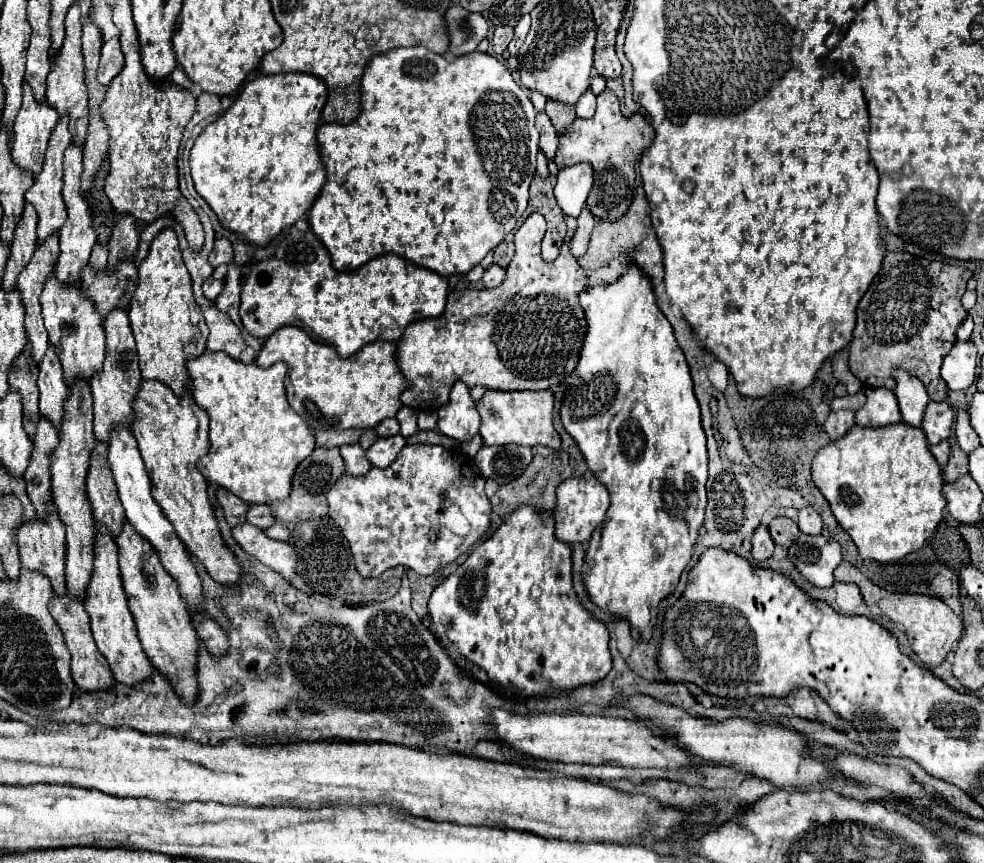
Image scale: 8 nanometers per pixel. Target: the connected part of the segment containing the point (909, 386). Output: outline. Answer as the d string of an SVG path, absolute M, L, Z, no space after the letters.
M896 370L894 378L896 378L894 394L900 404L902 420L914 428L920 428L922 416L926 412L926 404L930 402L924 384L916 376L910 376L904 370Z

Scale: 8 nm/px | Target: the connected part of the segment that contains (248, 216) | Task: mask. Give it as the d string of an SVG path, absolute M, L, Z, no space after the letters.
M312 74L258 76L242 86L234 104L196 138L190 152L190 170L196 192L210 204L220 224L256 246L268 246L278 234L294 226L314 204L326 182L324 164L318 160L316 130L326 102L326 84Z

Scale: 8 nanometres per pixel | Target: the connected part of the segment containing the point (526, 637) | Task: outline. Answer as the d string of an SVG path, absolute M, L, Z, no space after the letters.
M526 504L522 508L516 508L508 518L504 518L500 528L486 542L482 542L466 558L466 562L460 564L440 586L434 588L434 592L432 592L430 600L428 600L428 608L430 608L430 620L432 620L434 634L438 636L440 644L444 648L458 650L470 662L474 662L480 668L484 668L486 674L490 676L490 680L498 682L504 688L514 686L522 696L544 696L546 690L550 690L550 688L570 690L570 688L576 688L580 684L592 684L596 680L602 680L610 672L610 668L612 668L612 658L610 658L610 650L608 650L608 630L606 630L602 620L594 618L580 604L580 600L578 600L578 596L574 592L574 584L572 584L572 550L570 550L570 546L556 540L552 514L542 514L542 512L538 512L538 508L530 508Z

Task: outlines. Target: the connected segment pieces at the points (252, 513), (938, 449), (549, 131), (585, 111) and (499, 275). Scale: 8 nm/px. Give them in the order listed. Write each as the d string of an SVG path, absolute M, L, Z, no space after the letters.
M250 506L248 514L246 514L246 522L250 522L256 528L270 528L274 524L274 516L270 514L268 506Z
M944 440L944 442L940 442L940 444L936 444L936 446L930 446L930 452L934 454L934 458L938 460L938 464L944 468L946 464L948 464L948 458L950 458L950 442L948 440Z
M546 112L536 114L536 128L540 132L540 148L546 152L546 158L552 160L558 148L558 132Z
M588 88L576 104L576 114L590 118L590 116L594 116L594 110L596 110L596 94L592 92L592 88Z
M492 264L492 266L484 272L484 278L482 278L484 288L496 288L502 280L504 280L504 268L500 268L500 266L496 266L496 264Z

